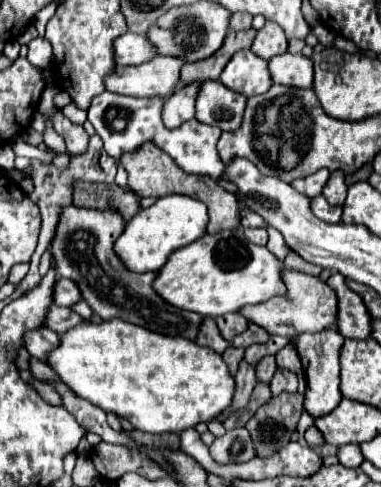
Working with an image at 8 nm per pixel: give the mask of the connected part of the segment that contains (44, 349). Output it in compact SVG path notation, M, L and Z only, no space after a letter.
M40 328L36 332L26 332L24 346L30 352L30 356L36 356L38 360L48 362L48 352L60 346L60 336L50 328Z

